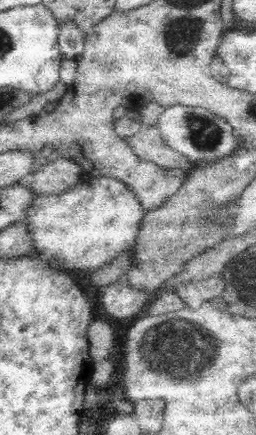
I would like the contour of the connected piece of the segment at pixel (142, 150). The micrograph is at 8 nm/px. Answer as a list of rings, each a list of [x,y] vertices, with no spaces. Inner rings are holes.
[[[151,125],[141,129],[137,134],[129,136],[127,143],[144,161],[151,161],[163,168],[180,168],[186,173],[197,167],[185,155],[173,150],[161,136],[161,131],[157,125]]]

